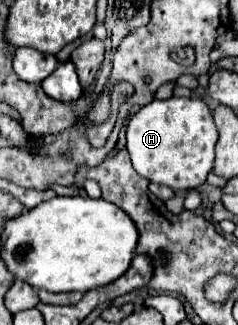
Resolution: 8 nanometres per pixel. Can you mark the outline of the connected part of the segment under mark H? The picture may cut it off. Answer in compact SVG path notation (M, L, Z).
M154 99L128 121L126 129L126 149L134 169L148 181L166 185L174 191L188 191L206 181L206 175L214 165L216 141L218 131L212 113L202 99Z

